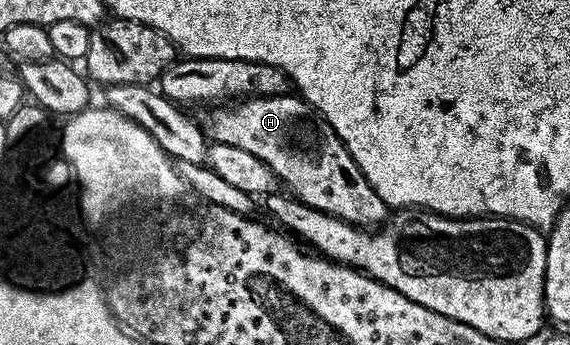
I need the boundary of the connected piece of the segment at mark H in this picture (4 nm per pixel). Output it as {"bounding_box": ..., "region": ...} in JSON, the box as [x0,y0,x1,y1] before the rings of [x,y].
{"bounding_box":[212,96,390,228],"region":[[[249,96],[237,100],[230,110],[215,111],[212,137],[218,142],[243,148],[243,152],[251,152],[251,156],[269,166],[274,179],[280,185],[282,182],[292,197],[312,210],[321,210],[358,228],[373,228],[384,223],[390,217],[390,207],[354,164],[348,150],[337,140],[333,140],[328,150],[301,115],[307,110],[306,103],[300,97],[289,97]]]}

